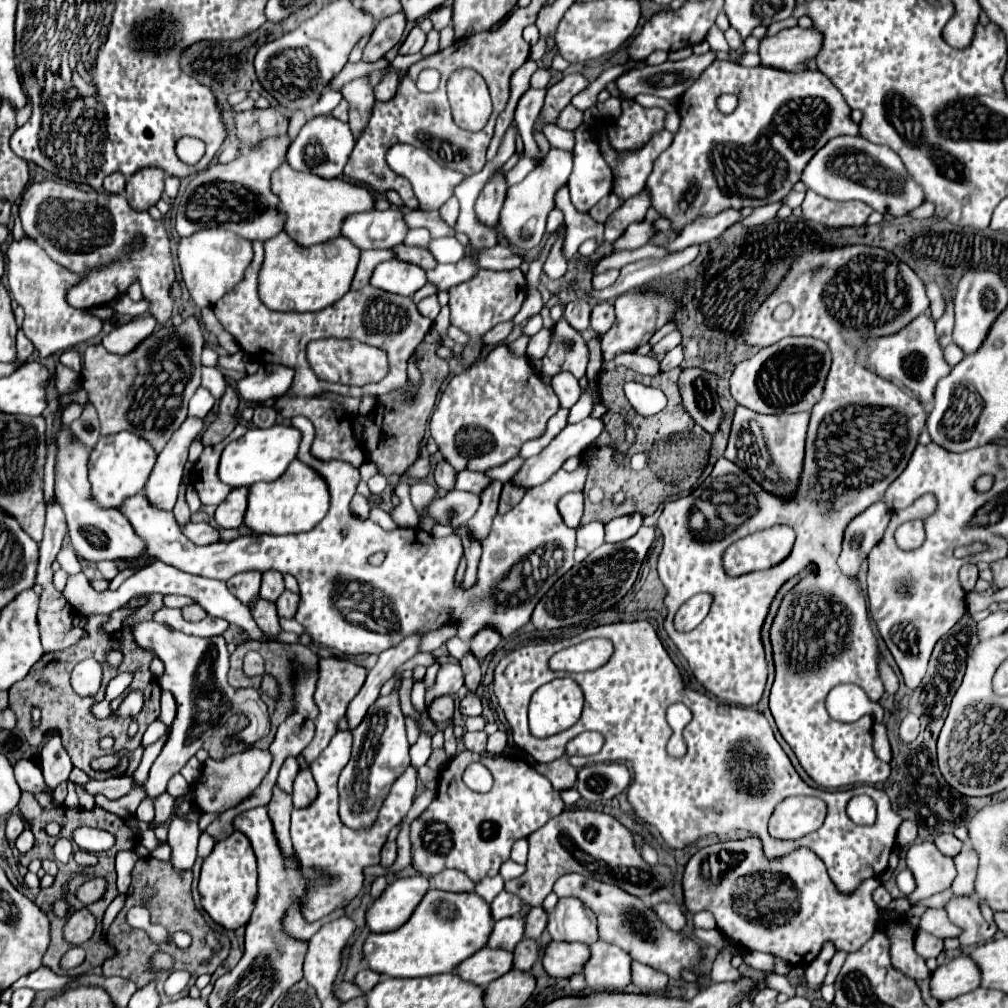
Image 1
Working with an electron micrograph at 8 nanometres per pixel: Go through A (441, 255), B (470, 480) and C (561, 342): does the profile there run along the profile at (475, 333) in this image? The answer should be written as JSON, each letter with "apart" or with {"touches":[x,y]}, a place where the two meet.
{"A":"apart","B":"apart","C":"apart"}

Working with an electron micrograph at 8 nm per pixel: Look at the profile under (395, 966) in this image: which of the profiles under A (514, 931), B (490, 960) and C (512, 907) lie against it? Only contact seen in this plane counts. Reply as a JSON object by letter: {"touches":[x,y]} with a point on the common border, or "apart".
{"A":{"touches":[490,934]},"B":{"touches":[469,956]},"C":{"touches":[491,913]}}

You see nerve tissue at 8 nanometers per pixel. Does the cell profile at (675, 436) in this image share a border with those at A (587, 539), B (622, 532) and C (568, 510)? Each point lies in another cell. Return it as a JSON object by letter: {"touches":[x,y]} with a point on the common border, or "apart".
{"A":{"touches":[594,520]},"B":{"touches":[626,514]},"C":{"touches":[583,511]}}

